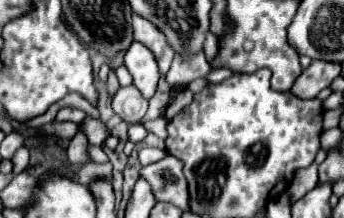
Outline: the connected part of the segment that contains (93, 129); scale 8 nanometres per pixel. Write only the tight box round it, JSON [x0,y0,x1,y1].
[83,118,109,146]

